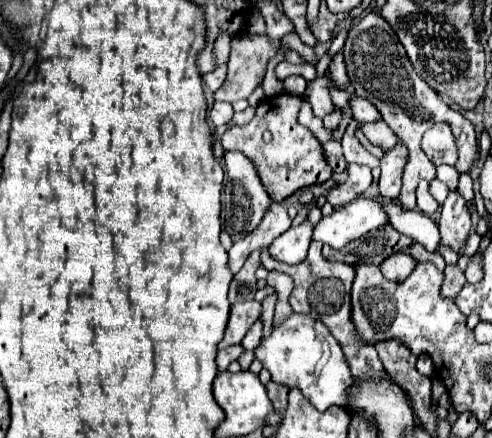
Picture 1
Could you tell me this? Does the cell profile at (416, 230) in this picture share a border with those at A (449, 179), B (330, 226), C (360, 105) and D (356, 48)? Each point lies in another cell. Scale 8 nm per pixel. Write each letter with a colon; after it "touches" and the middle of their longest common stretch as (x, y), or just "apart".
A: apart
B: touches (385, 212)
C: apart
D: touches (403, 207)

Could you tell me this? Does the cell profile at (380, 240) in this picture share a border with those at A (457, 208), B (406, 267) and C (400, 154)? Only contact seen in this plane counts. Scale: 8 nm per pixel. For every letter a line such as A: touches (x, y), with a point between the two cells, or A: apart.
A: apart
B: touches (392, 255)
C: apart

